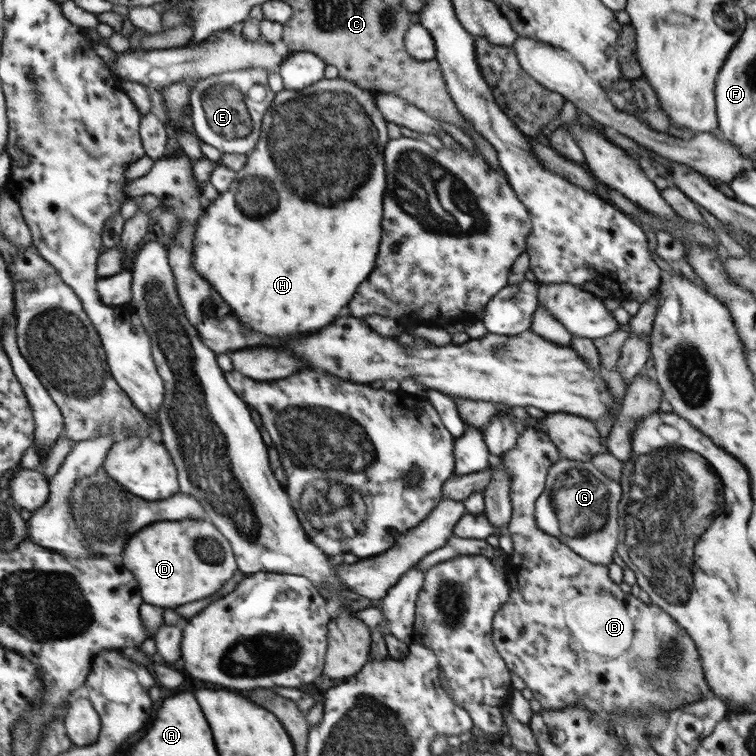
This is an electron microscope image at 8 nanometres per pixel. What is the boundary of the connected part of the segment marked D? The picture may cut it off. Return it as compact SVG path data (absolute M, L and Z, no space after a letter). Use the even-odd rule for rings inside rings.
M210 520L156 522L136 532L124 548L124 566L136 576L144 602L176 608L218 592L237 569L228 539Z

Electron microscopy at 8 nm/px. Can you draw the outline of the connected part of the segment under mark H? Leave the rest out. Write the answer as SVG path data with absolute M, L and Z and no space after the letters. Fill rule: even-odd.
M324 77L316 84L307 86L302 90L287 91L283 89L275 94L270 108L263 116L260 138L255 143L254 150L247 154L246 164L237 171L237 177L232 182L232 186L228 190L219 193L218 197L205 208L204 214L199 218L193 238L194 268L224 298L227 305L234 310L234 314L240 319L242 326L246 324L248 328L254 328L258 332L266 334L266 338L272 336L276 340L286 338L286 336L300 336L300 334L316 332L320 328L324 328L326 324L335 321L340 310L349 304L349 301L356 294L356 290L374 270L382 236L383 198L384 190L386 190L383 152L386 143L390 139L386 129L387 124L383 114L376 106L371 91L364 90L339 77L334 79ZM294 182L296 182L296 190L298 190L296 194L300 194L300 196L306 194L310 198L292 198L290 194L284 194L284 190L288 190L288 186L294 188ZM326 182L346 182L346 184L334 184L334 186L330 184L332 196L324 196Z

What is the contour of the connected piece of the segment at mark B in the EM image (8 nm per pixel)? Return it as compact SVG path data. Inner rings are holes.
M525 428L518 437L518 442L514 448L505 452L502 456L502 464L508 468L508 476L511 476L511 505L512 516L509 520L507 532L513 540L513 555L507 556L508 562L504 566L505 575L507 576L508 586L510 587L510 598L504 603L502 608L496 612L493 618L493 629L491 630L494 646L497 648L498 654L505 660L508 670L518 674L524 680L526 688L533 692L533 697L542 704L542 709L562 710L567 709L567 705L584 705L585 709L591 712L591 719L596 721L598 725L608 725L616 731L620 737L623 736L623 722L619 719L624 711L628 711L637 725L647 734L647 716L650 704L660 706L666 712L673 711L676 708L685 708L690 703L696 703L700 699L706 699L712 696L711 688L708 686L704 678L703 666L699 651L694 644L690 635L682 628L668 613L661 610L655 605L646 605L642 603L632 593L624 593L620 589L620 585L614 583L610 579L608 567L603 564L594 564L580 555L577 555L572 548L560 542L559 538L546 534L541 528L538 528L535 517L535 502L544 490L544 482L548 470L561 458L559 450L550 437L538 428Z

